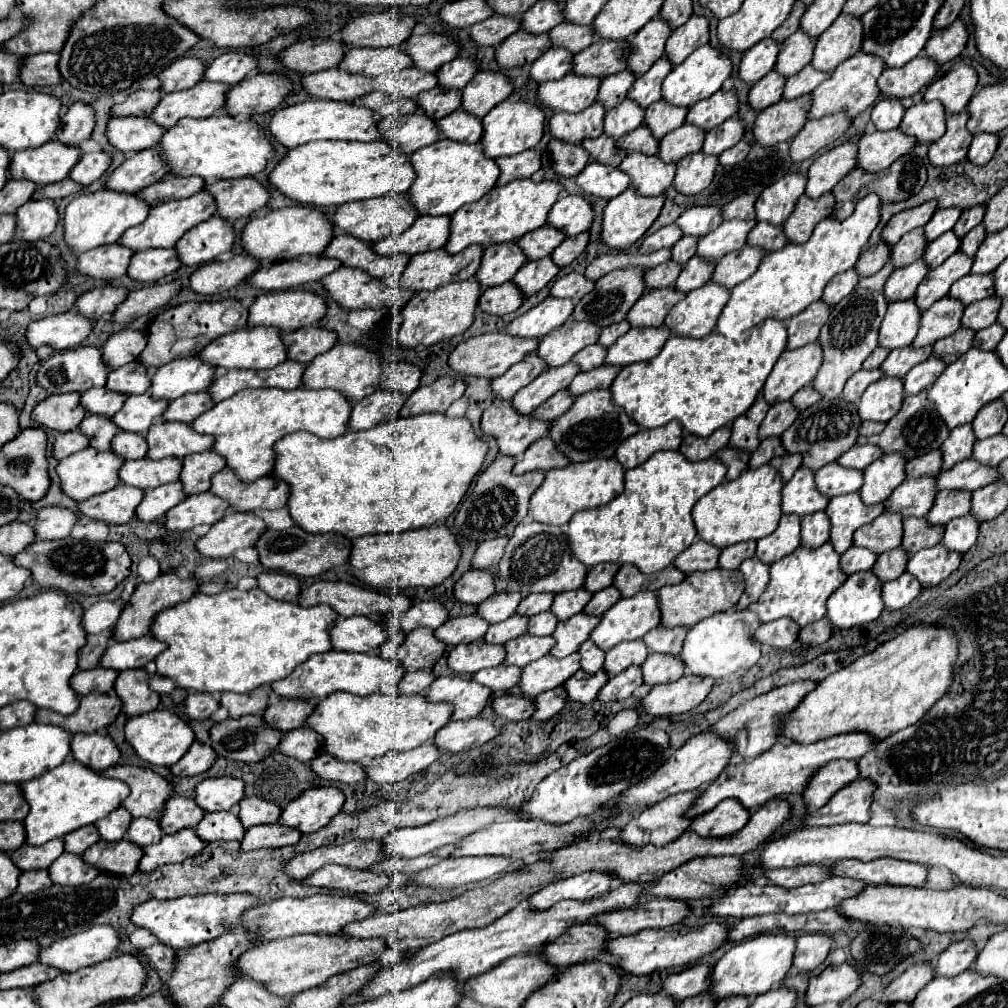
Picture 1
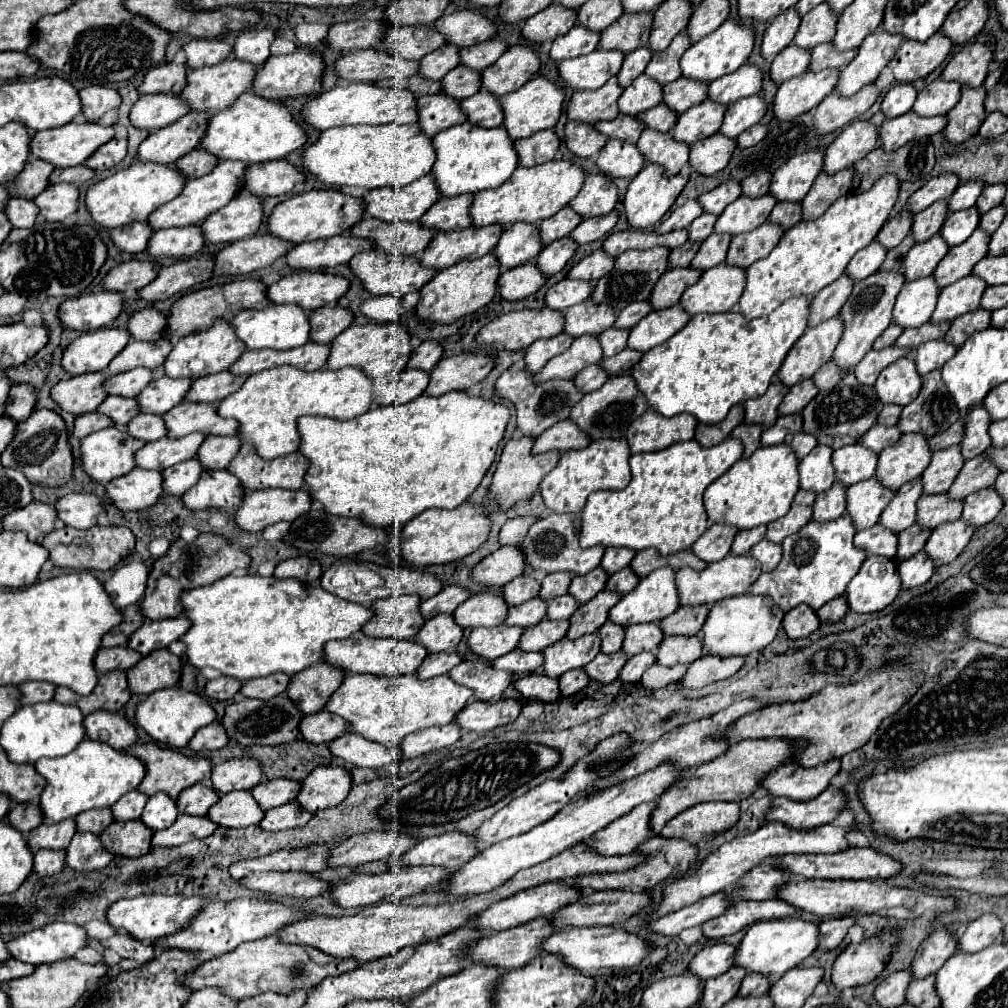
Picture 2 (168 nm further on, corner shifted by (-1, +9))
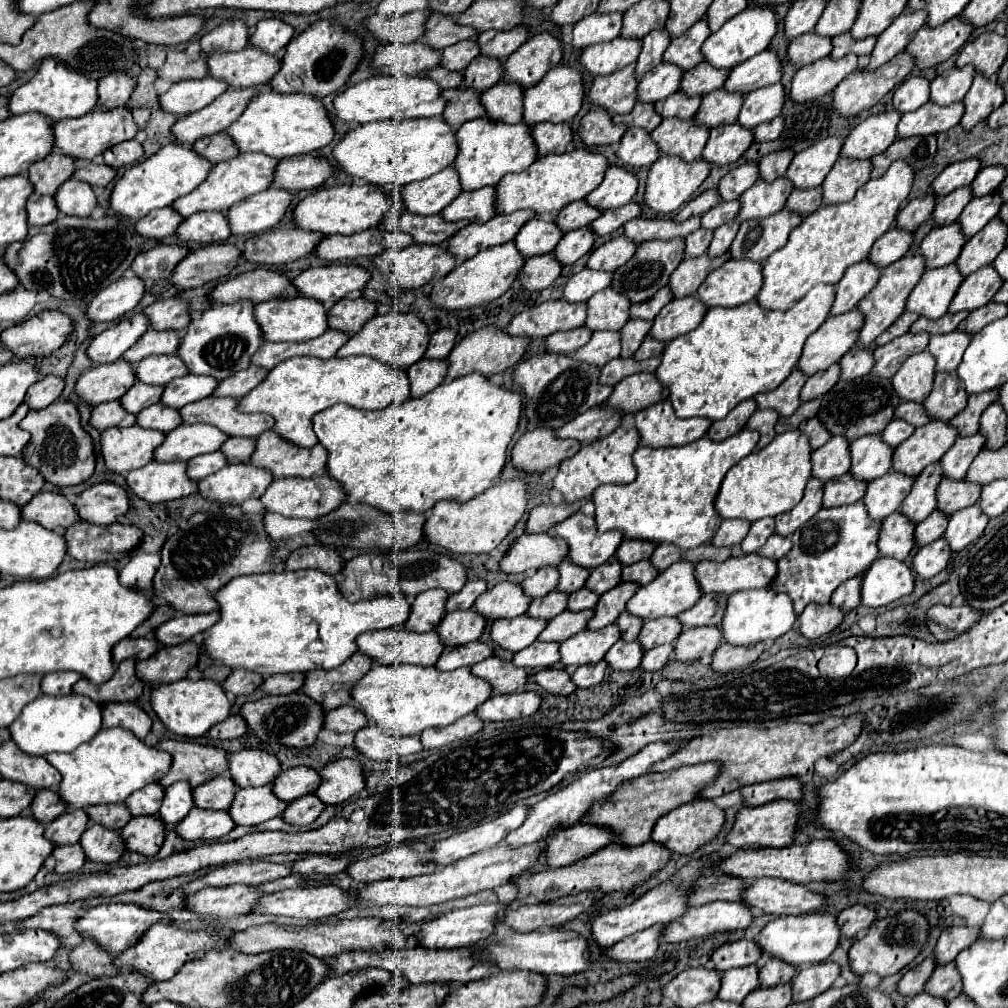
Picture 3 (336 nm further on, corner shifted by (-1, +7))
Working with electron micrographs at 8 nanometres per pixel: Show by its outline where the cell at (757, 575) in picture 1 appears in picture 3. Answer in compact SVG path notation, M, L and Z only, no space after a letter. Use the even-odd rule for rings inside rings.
M773 534L773 536L769 536L769 540L765 542L765 546L761 546L759 554L761 554L761 556L767 556L767 558L779 560L779 558L783 558L783 556L791 550L791 546L793 546L793 544L791 544L789 538L779 536L779 534Z

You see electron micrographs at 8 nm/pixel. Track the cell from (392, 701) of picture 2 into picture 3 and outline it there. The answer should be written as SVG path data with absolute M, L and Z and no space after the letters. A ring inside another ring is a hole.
M375 664L351 690L353 700L361 706L373 724L393 736L415 736L429 726L445 726L457 718L475 712L491 696L491 684L471 674L471 668L441 672L435 666L417 664Z

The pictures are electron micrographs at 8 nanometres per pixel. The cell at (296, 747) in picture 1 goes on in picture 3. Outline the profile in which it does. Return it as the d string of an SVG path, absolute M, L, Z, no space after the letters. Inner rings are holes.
M353 704L329 710L325 714L325 728L335 732L357 732L367 724L369 724L367 716Z

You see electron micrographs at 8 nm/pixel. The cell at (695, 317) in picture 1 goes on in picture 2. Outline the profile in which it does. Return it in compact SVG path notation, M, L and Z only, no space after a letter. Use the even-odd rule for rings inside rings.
M721 262L701 274L699 282L689 286L679 304L689 316L729 312L741 298L745 288L745 270Z

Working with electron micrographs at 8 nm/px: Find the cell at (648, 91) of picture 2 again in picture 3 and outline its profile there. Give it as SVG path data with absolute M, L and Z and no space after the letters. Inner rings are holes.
M661 62L657 68L641 76L637 94L639 102L657 102L677 92L677 84L681 84L681 76L685 74L683 68L675 68L675 64Z

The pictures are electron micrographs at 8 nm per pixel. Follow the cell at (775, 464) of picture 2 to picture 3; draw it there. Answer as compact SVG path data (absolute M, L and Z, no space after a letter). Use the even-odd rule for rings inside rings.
M787 430L777 434L771 444L751 452L727 472L717 494L717 512L723 518L747 518L749 522L755 522L791 510L801 502L805 484L811 478L811 452L809 436L803 432Z

